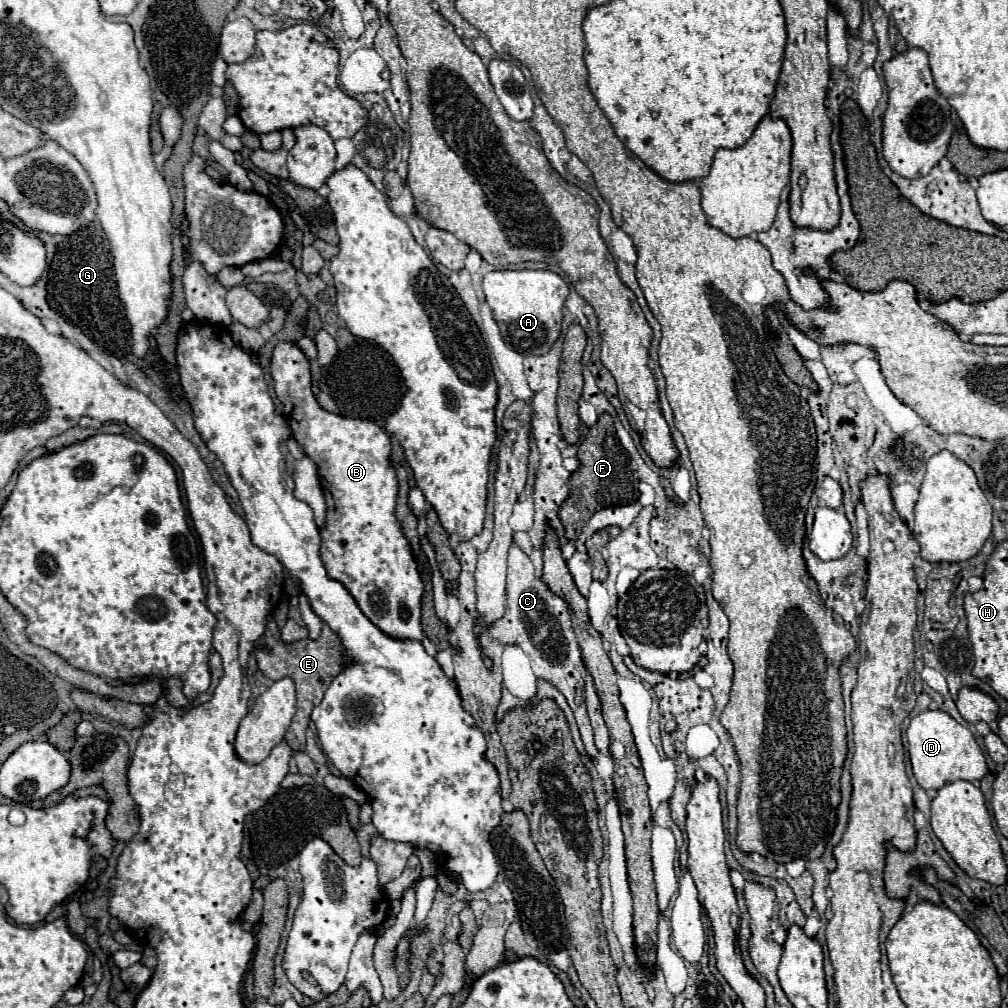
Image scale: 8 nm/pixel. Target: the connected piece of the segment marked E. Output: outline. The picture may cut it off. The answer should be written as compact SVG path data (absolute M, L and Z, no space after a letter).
M269 618L265 634L255 642L255 658L257 658L259 670L269 680L275 682L275 680L281 680L281 678L291 678L295 682L297 714L293 716L293 722L291 722L291 726L285 734L285 742L291 746L291 750L303 752L305 750L305 730L307 730L309 716L311 716L311 710L313 710L315 702L321 702L321 698L325 696L325 690L329 688L333 678L337 674L341 674L351 664L351 658L345 654L345 646L343 646L341 638L327 624L323 624L321 636L317 640L305 638L301 642L285 644L281 640L281 632L279 632L277 624L273 622L273 618Z

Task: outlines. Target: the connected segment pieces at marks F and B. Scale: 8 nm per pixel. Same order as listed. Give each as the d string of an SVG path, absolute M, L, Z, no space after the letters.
M601 414L599 422L589 430L587 438L579 444L577 460L579 468L569 478L569 498L563 502L559 510L559 518L565 526L565 538L569 542L575 542L579 538L583 524L597 510L607 506L633 504L639 500L639 490L637 490L639 482L635 480L635 474L629 468L629 454L621 446L615 434L613 418L609 414Z
M281 342L271 360L271 376L275 382L275 394L285 404L285 418L293 430L295 440L303 452L317 464L319 482L327 500L327 522L321 530L321 558L331 580L341 582L361 612L387 636L395 640L423 640L421 630L421 596L423 582L417 572L415 558L409 542L401 532L401 524L395 518L397 500L397 476L389 462L391 442L383 428L369 420L355 420L331 414L323 410L311 392L311 372L305 354L289 342Z

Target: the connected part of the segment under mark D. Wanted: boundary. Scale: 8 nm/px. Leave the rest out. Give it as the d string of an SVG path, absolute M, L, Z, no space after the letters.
M927 710L911 718L907 728L907 744L913 774L923 790L939 790L955 780L975 782L987 774L987 762L977 740L965 726L955 722L947 712Z

